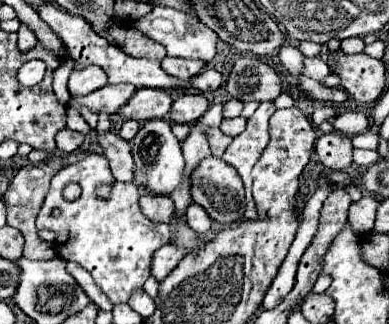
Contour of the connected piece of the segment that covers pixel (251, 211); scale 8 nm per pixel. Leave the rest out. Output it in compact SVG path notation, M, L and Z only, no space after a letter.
M273 102L259 104L259 108L255 110L255 114L247 120L245 132L241 132L239 136L235 136L233 142L229 144L229 148L223 154L223 160L227 164L231 164L239 172L239 176L243 178L243 182L245 182L245 194L247 194L245 218L251 218L251 220L255 220L259 216L255 200L251 196L251 168L255 166L255 162L259 160L261 152L265 150L265 146L269 142L267 122L269 122L269 118L271 118L273 112L275 112Z

